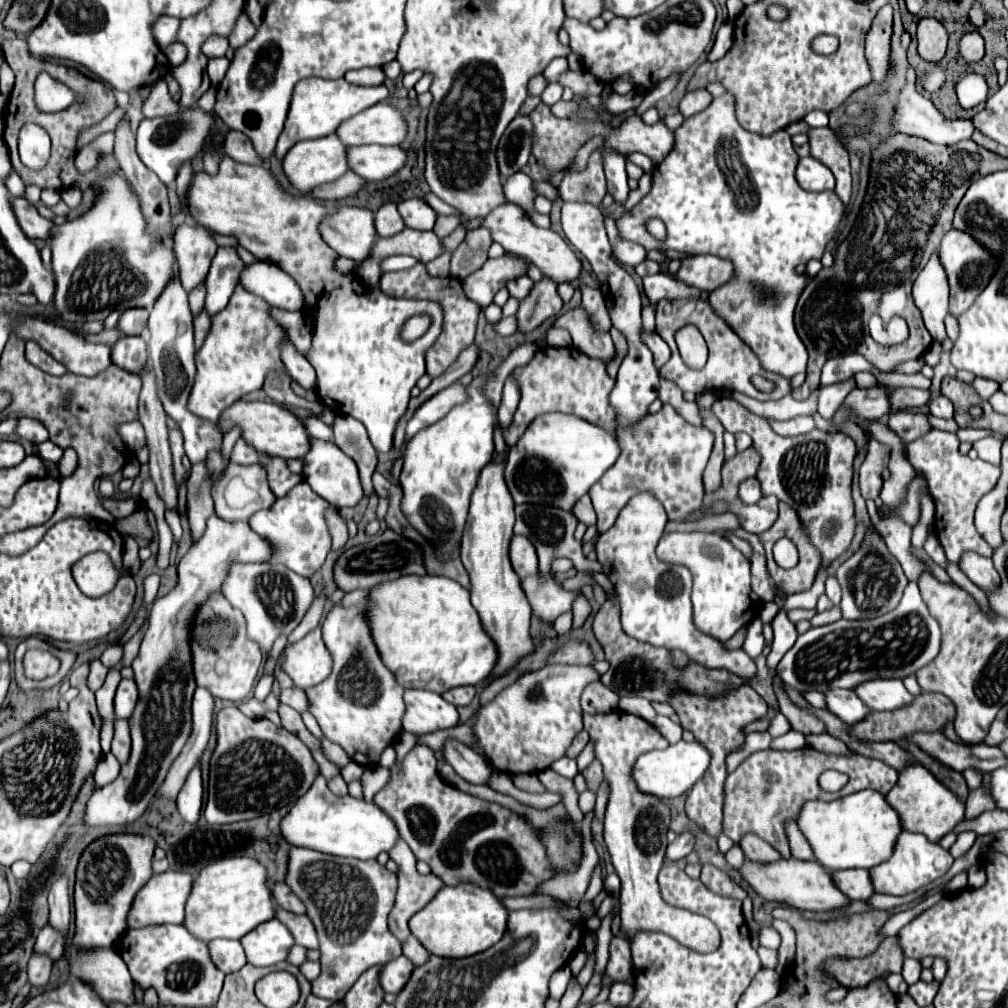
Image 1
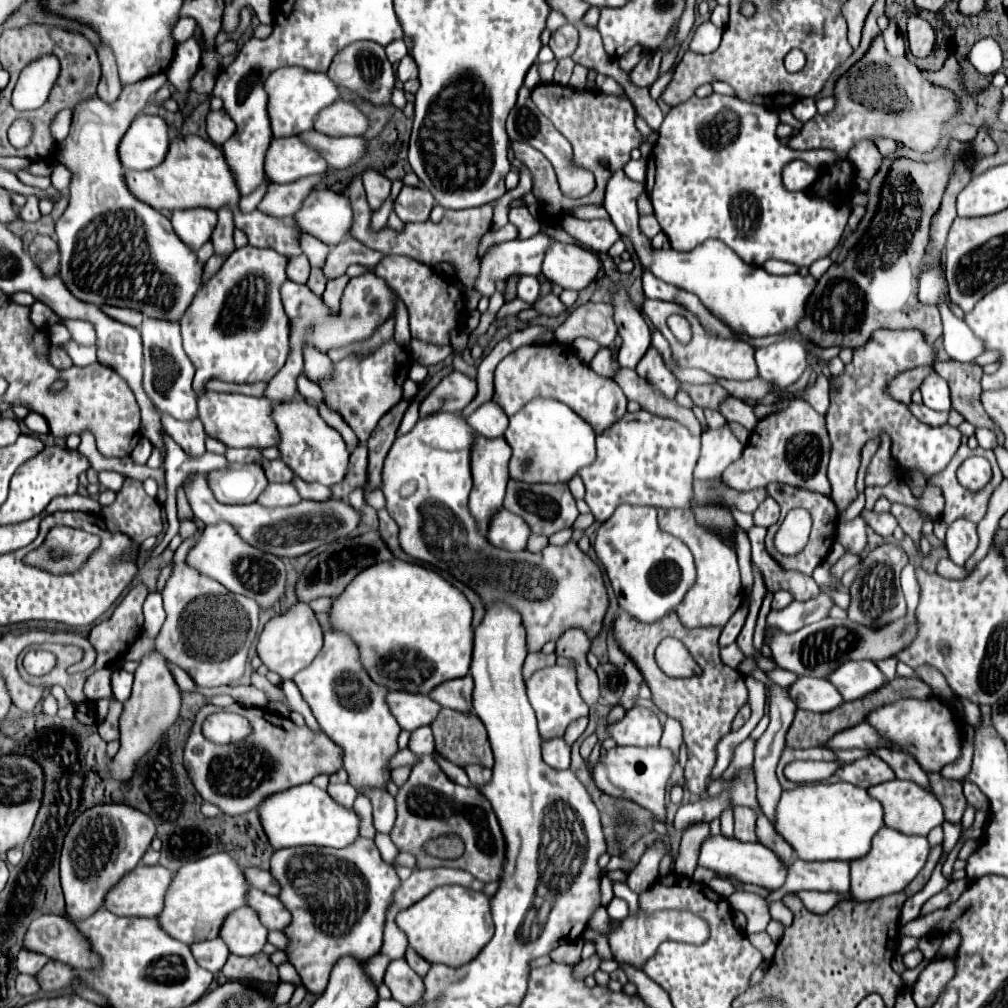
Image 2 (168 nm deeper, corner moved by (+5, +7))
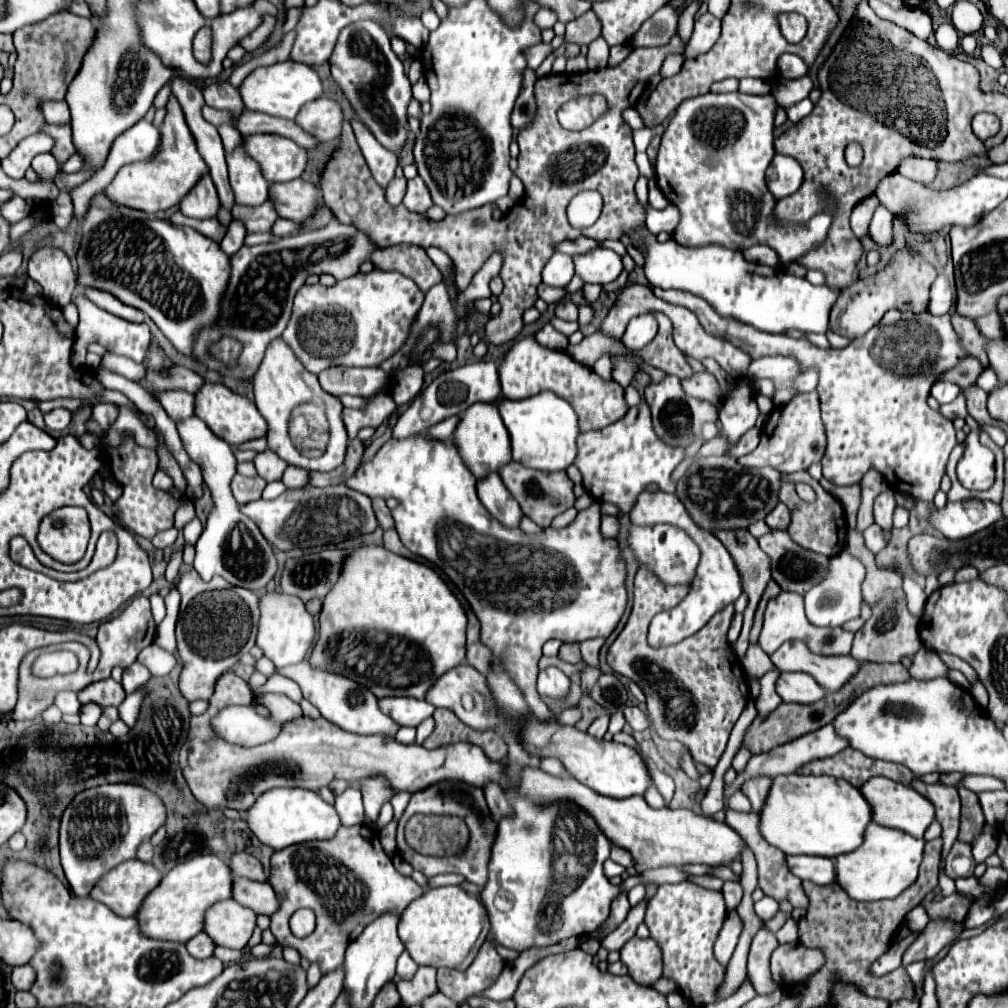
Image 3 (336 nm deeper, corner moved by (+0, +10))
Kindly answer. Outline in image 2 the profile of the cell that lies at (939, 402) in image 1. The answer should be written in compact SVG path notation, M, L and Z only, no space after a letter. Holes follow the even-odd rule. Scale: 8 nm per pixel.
M934 373L924 379L924 383L920 385L922 391L922 401L926 407L934 409L934 411L950 411L950 391L948 391L948 383Z

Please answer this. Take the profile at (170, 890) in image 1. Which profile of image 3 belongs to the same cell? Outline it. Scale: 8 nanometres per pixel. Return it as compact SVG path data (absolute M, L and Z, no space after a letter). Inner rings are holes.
M127 860L103 874L89 896L109 906L119 916L133 916L153 886L159 884L161 876L163 874L153 864Z

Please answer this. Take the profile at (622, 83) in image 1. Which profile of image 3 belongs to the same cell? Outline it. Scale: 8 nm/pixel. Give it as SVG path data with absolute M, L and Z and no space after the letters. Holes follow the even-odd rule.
M665 6L643 22L641 30L633 36L633 46L663 46L675 34L675 8Z

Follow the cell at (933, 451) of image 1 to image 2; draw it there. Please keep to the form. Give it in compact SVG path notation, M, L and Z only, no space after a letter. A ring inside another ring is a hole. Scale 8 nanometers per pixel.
M960 445L956 455L952 457L952 461L948 463L948 467L944 471L936 473L936 477L930 477L928 485L934 485L934 487L938 487L942 491L942 495L946 499L946 507L944 507L940 519L946 525L950 525L952 521L956 521L960 517L968 517L968 521L980 521L984 517L984 513L986 513L988 497L992 495L992 491L998 487L1000 481L1002 481L1002 471L1000 471L1000 467L996 463L994 451L986 451L982 447L970 449L968 445ZM972 455L982 455L992 465L992 481L986 485L986 489L980 489L980 491L964 489L956 481L956 469L962 465L964 459L968 459Z

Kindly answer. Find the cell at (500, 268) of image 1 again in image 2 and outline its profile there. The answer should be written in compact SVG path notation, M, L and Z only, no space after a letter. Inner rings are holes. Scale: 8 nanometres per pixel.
M536 233L530 239L516 239L516 241L504 241L494 245L480 257L480 273L474 281L474 289L482 293L482 297L490 298L490 295L496 291L496 281L506 281L512 275L538 275L542 267L544 251L548 249L550 243L552 239L548 235Z

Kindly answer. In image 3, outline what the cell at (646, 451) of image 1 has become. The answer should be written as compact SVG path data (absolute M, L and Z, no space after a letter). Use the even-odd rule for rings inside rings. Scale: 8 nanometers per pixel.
M641 402L629 408L625 412L625 418L619 418L617 422L601 430L581 432L575 466L583 476L585 490L595 500L613 502L621 508L621 512L627 514L649 482L659 484L663 492L675 492L671 472L677 468L681 460L683 460L683 448L669 446L655 436L649 406Z

